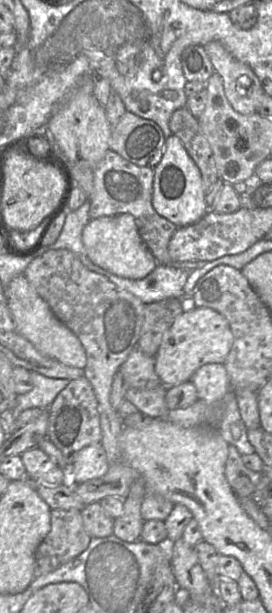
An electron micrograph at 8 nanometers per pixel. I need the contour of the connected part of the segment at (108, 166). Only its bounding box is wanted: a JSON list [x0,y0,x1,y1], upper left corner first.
[88,149,208,271]

